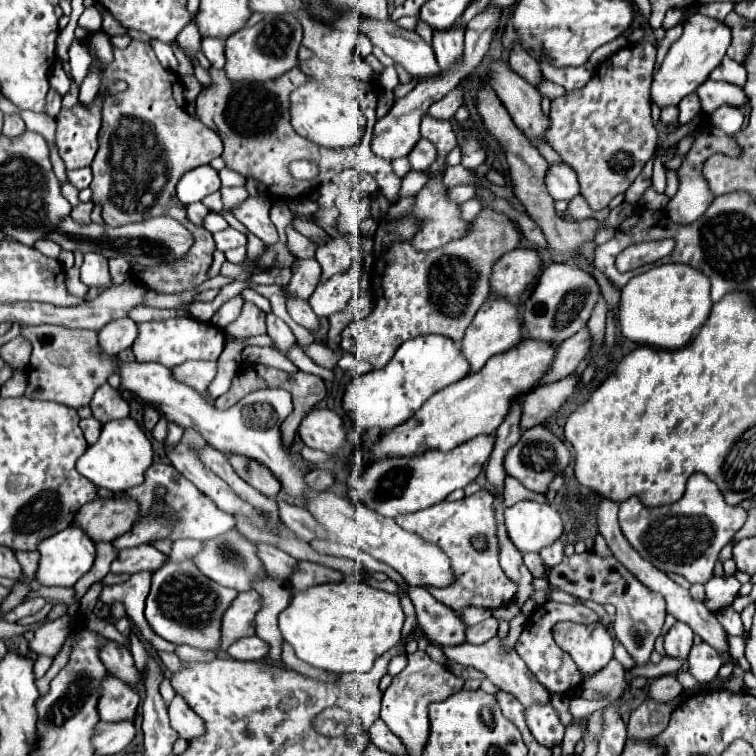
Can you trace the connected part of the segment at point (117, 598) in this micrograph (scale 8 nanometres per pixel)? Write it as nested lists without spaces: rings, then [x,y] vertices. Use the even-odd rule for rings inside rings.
[[[137,572],[133,574],[127,582],[123,584],[115,584],[115,586],[105,586],[101,590],[101,600],[105,604],[115,604],[121,602],[125,606],[127,618],[135,624],[135,628],[139,630],[141,640],[149,642],[153,648],[157,650],[165,650],[165,652],[173,652],[175,646],[163,638],[159,638],[151,626],[145,620],[145,598],[149,594],[149,586],[151,586],[151,574],[149,572]]]

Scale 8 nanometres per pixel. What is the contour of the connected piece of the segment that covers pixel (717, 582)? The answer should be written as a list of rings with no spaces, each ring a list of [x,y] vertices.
[[[723,576],[723,578],[711,578],[705,586],[705,606],[709,612],[719,612],[733,604],[737,598],[741,584],[735,580],[735,576]]]

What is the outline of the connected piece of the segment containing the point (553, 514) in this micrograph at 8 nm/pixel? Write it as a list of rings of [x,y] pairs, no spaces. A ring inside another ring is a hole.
[[[529,500],[505,508],[505,526],[519,552],[539,552],[557,542],[563,534],[561,514],[549,504]]]

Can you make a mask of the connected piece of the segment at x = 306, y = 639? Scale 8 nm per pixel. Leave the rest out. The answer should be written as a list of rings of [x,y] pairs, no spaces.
[[[337,582],[337,584],[311,586],[303,592],[297,592],[291,604],[279,614],[279,630],[283,634],[283,640],[293,648],[293,652],[303,662],[333,674],[371,670],[373,662],[401,640],[403,622],[405,614],[399,596],[377,590],[365,582]]]

